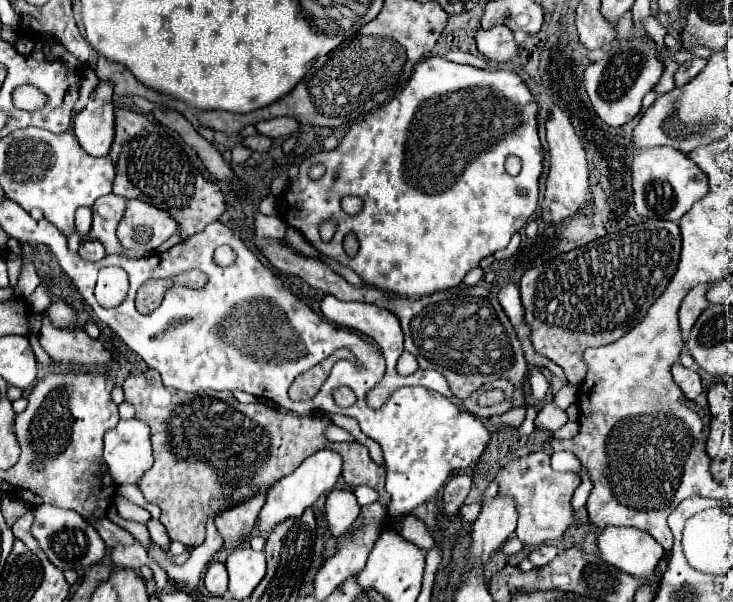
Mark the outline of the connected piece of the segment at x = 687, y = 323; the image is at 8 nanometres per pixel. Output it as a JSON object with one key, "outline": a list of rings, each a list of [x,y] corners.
{"outline":[[[708,285],[694,287],[694,291],[690,291],[690,293],[684,297],[682,305],[680,305],[678,321],[680,321],[680,329],[682,329],[684,341],[690,337],[690,329],[694,327],[698,315],[700,315],[700,313],[706,309],[706,305],[708,305],[708,303],[706,303],[706,297],[704,297],[706,287],[708,287]]]}

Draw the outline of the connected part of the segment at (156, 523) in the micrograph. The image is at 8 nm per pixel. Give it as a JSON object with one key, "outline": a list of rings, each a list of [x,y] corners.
{"outline":[[[150,519],[146,523],[146,526],[152,541],[159,545],[164,551],[168,551],[171,541],[162,523],[159,520]]]}

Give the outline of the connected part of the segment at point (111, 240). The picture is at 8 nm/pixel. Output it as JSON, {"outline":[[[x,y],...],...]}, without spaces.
{"outline":[[[110,193],[102,199],[96,199],[96,203],[92,205],[94,221],[92,221],[90,235],[96,241],[104,241],[106,255],[144,257],[146,253],[142,253],[142,251],[126,251],[116,237],[116,225],[118,225],[118,219],[122,219],[124,209],[126,209],[126,199],[122,199],[118,195]]]}

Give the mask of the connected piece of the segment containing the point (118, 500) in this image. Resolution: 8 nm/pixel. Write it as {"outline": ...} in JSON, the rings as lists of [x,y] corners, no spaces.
{"outline":[[[116,495],[114,497],[114,505],[116,505],[120,517],[124,517],[124,519],[132,519],[132,521],[138,521],[138,523],[144,523],[144,521],[150,519],[150,513],[146,509],[134,505],[132,501],[124,499],[122,495]]]}

